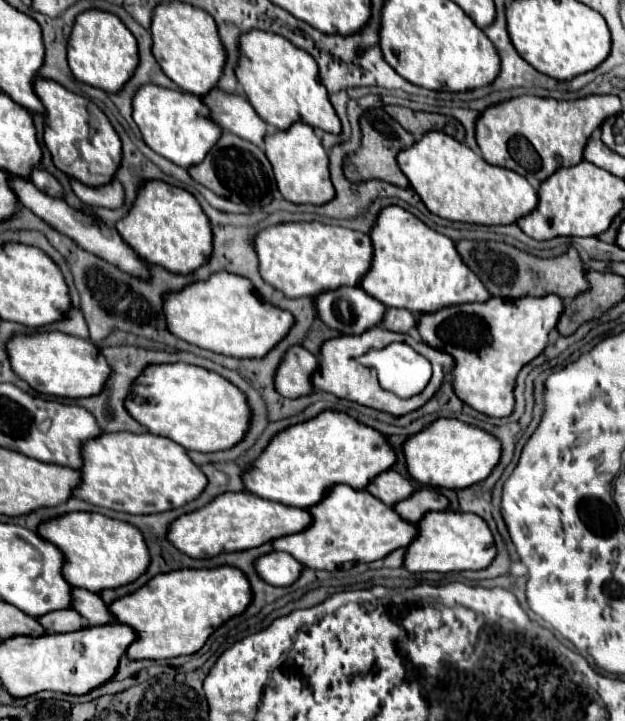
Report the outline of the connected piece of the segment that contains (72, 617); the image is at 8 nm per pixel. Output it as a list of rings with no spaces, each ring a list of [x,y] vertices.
[[[63,609],[63,611],[47,613],[47,615],[39,617],[39,623],[49,633],[71,633],[71,631],[79,631],[85,627],[83,617],[79,617],[79,613],[75,613],[75,609]]]

